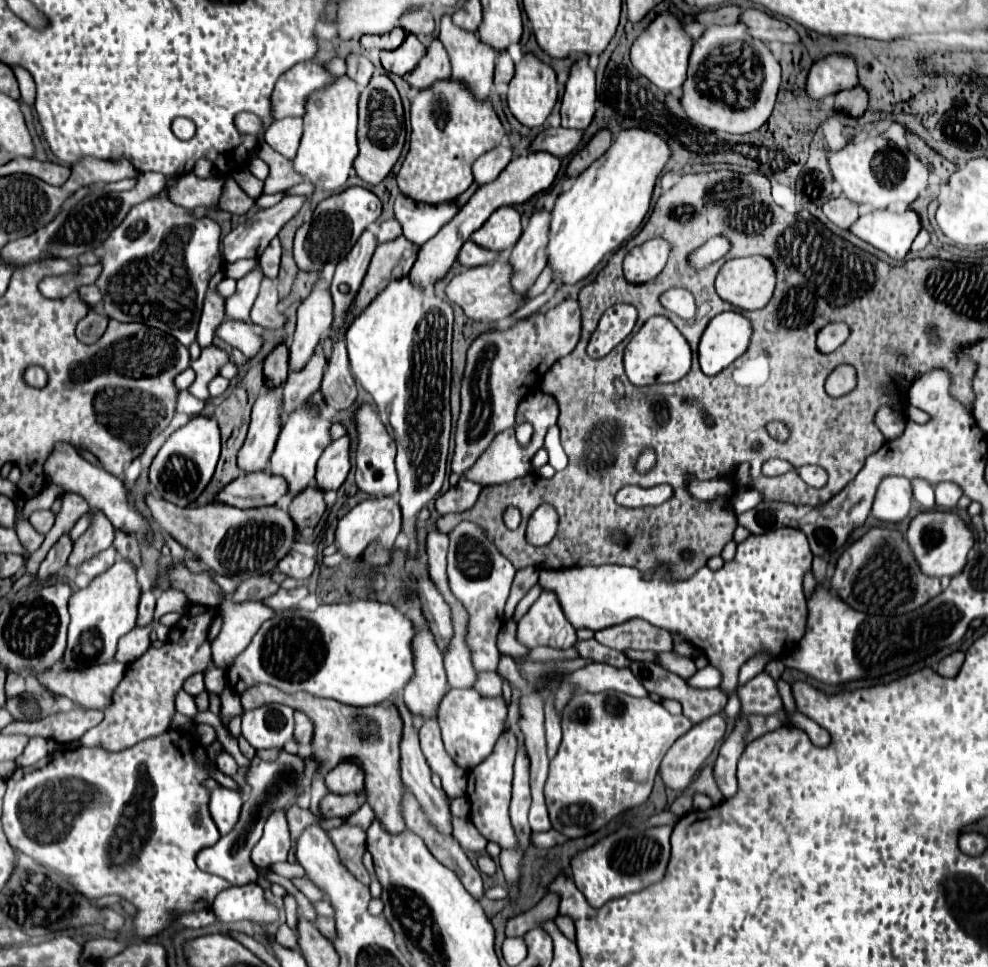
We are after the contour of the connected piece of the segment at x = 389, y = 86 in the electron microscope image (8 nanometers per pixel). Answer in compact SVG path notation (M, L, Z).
M375 74L359 98L359 156L353 162L357 176L367 184L379 184L397 158L405 144L405 118L399 92L387 74Z

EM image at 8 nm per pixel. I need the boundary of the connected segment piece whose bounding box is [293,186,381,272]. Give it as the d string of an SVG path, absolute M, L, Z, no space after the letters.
M353 186L347 188L339 194L333 194L329 198L325 198L323 202L317 204L317 208L313 210L313 222L309 228L309 234L303 242L303 246L295 246L293 250L293 258L299 266L299 270L309 272L313 268L323 268L327 262L339 262L341 258L345 258L349 254L349 250L355 246L355 242L359 240L361 232L373 224L381 214L381 202L379 198L361 186Z

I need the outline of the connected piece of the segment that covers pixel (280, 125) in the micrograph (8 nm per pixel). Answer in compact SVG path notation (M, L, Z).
M283 118L283 120L275 120L273 126L269 126L269 130L265 132L265 142L277 150L279 154L283 154L285 158L295 158L299 140L301 140L301 132L303 132L303 120L301 118Z

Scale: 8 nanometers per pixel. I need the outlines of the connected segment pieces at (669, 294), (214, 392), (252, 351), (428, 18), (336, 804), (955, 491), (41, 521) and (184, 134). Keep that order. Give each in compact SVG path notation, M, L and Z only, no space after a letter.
M671 288L661 296L661 304L665 308L669 308L671 312L679 314L681 318L693 318L695 316L695 300L691 296L691 292L683 290L683 288Z
M217 376L211 384L209 384L209 392L211 392L211 398L215 396L221 396L225 390L229 388L229 380L223 378L223 376Z
M227 320L223 322L217 332L219 338L223 338L225 342L229 342L233 348L241 350L247 358L257 356L257 352L261 350L261 334L255 330L253 322L237 322L237 320Z
M425 8L425 10L409 10L409 14L401 16L399 26L407 34L431 34L433 28L435 28L429 8Z
M327 794L319 802L319 812L323 818L335 818L335 816L351 816L365 800L365 794L361 796L337 796L337 794Z
M941 482L935 486L935 498L937 498L937 506L943 510L951 510L957 506L957 500L963 496L963 490L957 484L949 484L949 482Z
M31 514L31 524L33 524L33 528L35 528L39 534L43 534L43 536L51 530L53 522L55 522L55 518L45 518L45 514Z
M175 118L173 120L173 134L181 140L189 140L195 134L195 124L189 118Z

